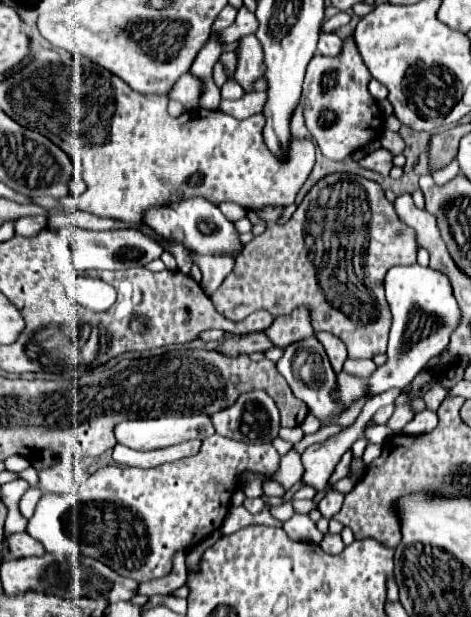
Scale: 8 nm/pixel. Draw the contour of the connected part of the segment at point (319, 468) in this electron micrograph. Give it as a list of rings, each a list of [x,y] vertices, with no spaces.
[[[387,391],[383,395],[377,395],[375,399],[369,399],[363,405],[363,409],[361,409],[361,413],[353,425],[345,427],[343,431],[325,439],[323,443],[315,443],[315,445],[307,447],[303,451],[303,465],[305,465],[303,481],[307,485],[315,487],[317,491],[323,491],[327,487],[331,473],[335,471],[337,463],[341,461],[341,457],[353,447],[353,443],[359,437],[363,437],[363,431],[365,431],[369,419],[375,415],[375,411],[379,407],[393,403],[395,395],[399,395],[399,391]]]

